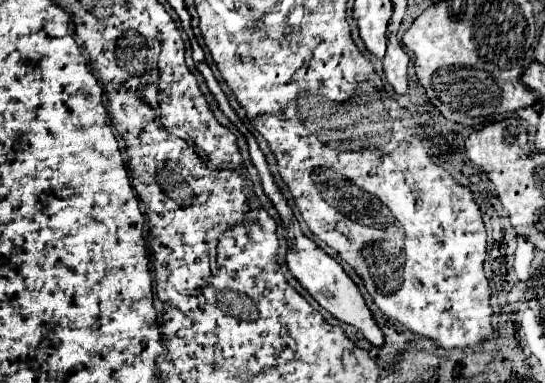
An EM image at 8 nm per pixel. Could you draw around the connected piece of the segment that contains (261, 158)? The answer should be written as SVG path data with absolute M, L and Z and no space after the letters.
M197 65L197 69L201 71L201 75L205 77L205 81L207 81L207 87L209 87L209 91L215 95L215 99L219 101L219 107L221 107L221 111L229 117L229 121L247 137L247 143L249 143L249 155L251 155L251 161L253 161L253 165L257 167L257 171L259 171L259 175L261 175L261 183L263 183L263 191L267 193L267 197L273 201L273 205L277 207L277 211L279 211L279 217L283 219L283 225L285 225L285 229L287 229L287 225L289 225L289 231L287 231L287 235L291 237L291 249L289 249L289 253L287 253L287 265L289 265L289 271L293 273L293 277L313 295L313 299L321 305L321 307L325 307L335 319L339 319L339 321L343 321L343 323L349 323L349 325L353 325L353 327L357 327L363 335L365 335L365 339L367 341L371 341L373 345L381 345L383 341L385 341L385 337L383 337L383 331L379 329L379 325L377 325L377 321L373 319L373 315L371 315L371 311L369 311L369 307L367 307L367 303L365 303L365 299L363 299L363 295L361 295L361 291L359 291L359 287L353 283L353 279L345 273L345 269L331 257L331 255L327 255L323 249L319 249L309 237L305 237L303 233L301 233L301 229L299 229L299 225L297 225L297 219L293 217L293 211L291 211L291 207L289 207L289 201L285 199L285 195L281 193L281 189L279 189L279 185L275 183L275 179L273 179L273 175L271 175L271 171L269 171L269 165L267 165L267 157L263 155L263 151L259 149L259 145L257 145L257 141L255 141L255 137L247 131L247 127L245 127L245 123L237 117L237 113L233 111L233 107L229 105L229 99L227 99L227 95L223 93L223 89L219 87L219 81L215 79L215 75L213 75L213 71L209 69L209 65Z

